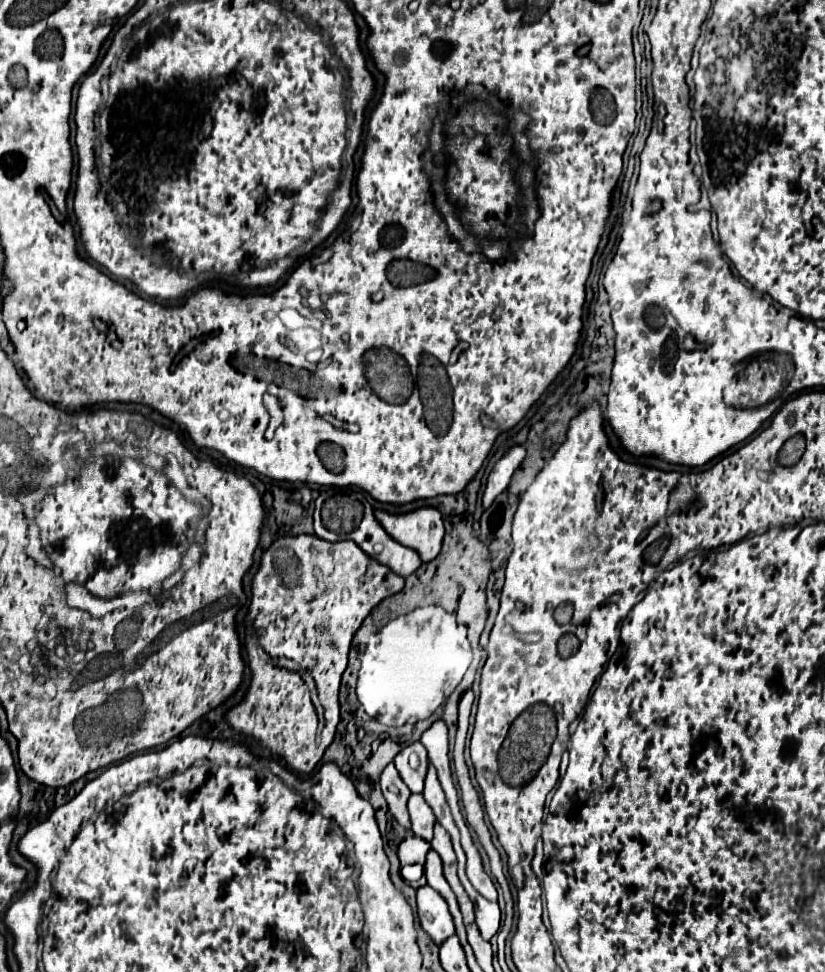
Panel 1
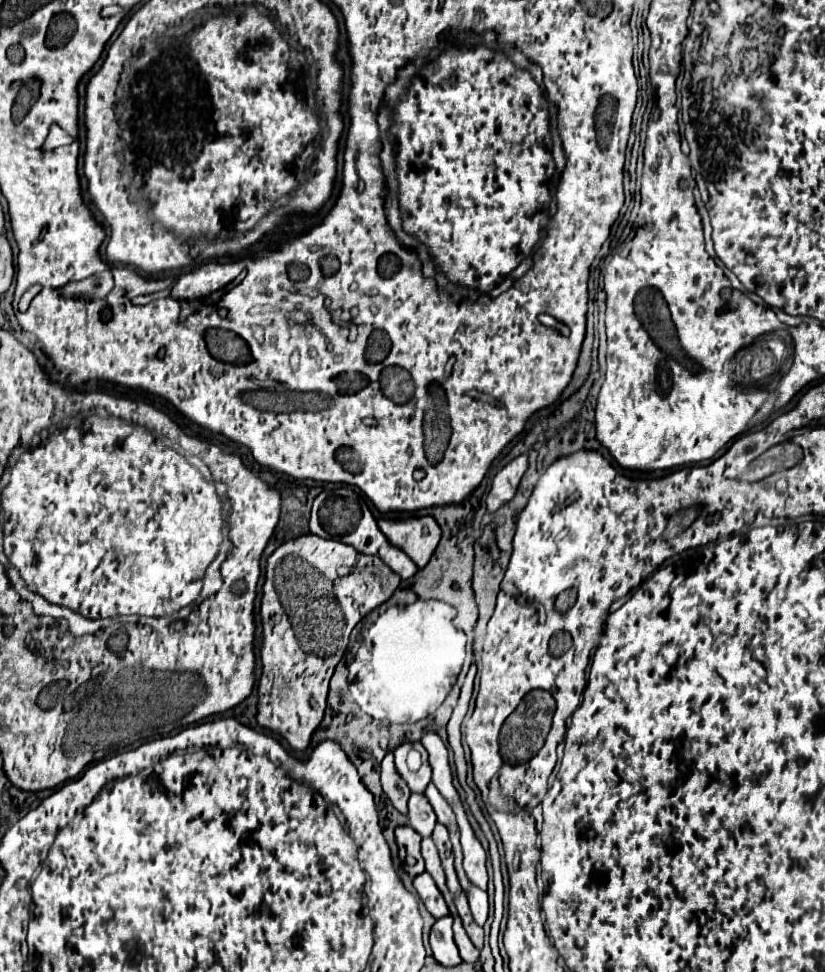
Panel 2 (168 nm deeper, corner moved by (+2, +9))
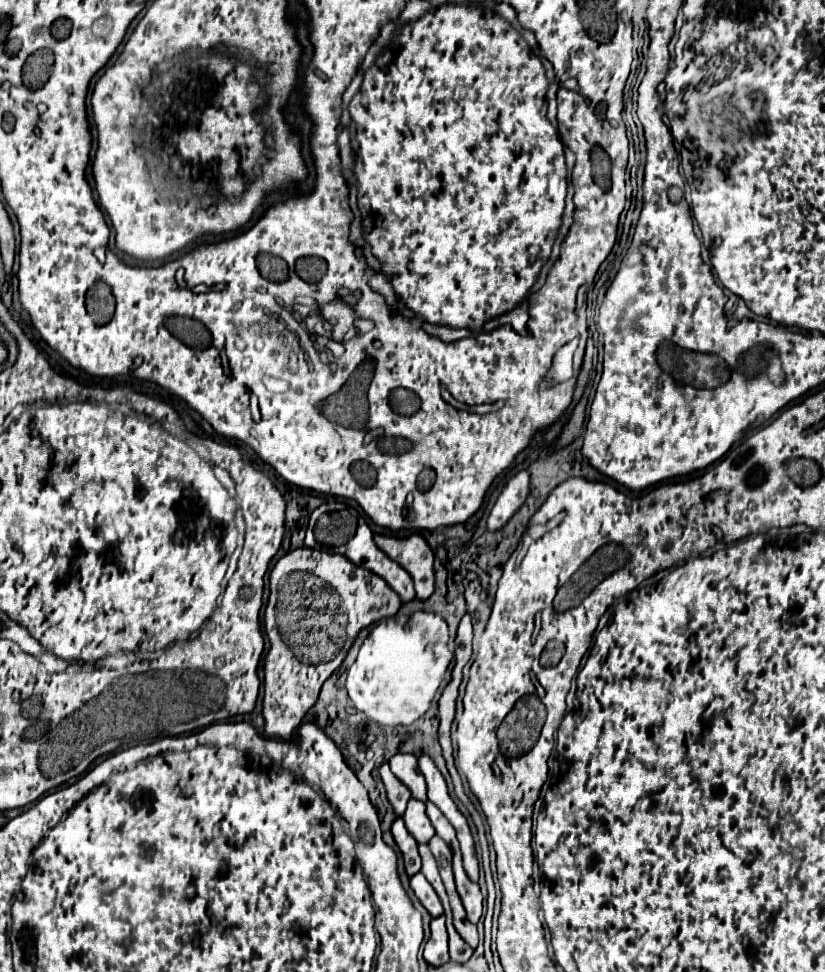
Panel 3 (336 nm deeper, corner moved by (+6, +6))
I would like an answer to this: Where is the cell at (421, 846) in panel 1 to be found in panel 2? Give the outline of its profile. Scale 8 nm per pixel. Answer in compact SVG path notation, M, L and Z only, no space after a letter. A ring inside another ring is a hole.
M408 824L398 826L396 828L396 842L400 848L400 858L414 856L420 862L420 840L422 840L422 836L416 834L416 830L412 830Z

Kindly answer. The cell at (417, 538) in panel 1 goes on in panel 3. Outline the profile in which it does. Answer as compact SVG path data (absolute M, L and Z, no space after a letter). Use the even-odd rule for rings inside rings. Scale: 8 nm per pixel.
M418 533L406 539L376 535L374 541L378 549L408 571L416 587L416 599L426 601L434 593L434 553L424 537Z

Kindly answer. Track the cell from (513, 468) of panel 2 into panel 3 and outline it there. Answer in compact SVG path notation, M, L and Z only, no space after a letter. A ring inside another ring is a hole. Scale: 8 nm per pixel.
M520 471L518 475L514 475L508 481L504 491L500 493L500 497L488 517L488 531L502 529L510 521L510 517L522 507L522 503L528 497L528 491L530 491L530 477L526 471Z

